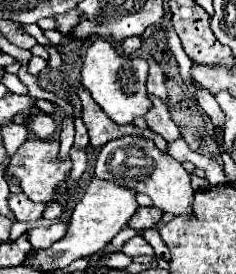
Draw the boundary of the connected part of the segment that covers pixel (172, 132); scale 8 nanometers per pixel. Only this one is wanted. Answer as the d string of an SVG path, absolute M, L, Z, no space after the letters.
M150 95L150 99L152 99L154 105L152 105L152 109L148 111L148 115L146 115L148 127L150 127L152 131L156 131L158 135L162 135L168 143L180 139L180 137L182 137L182 135L180 135L180 129L178 129L176 123L172 121L172 117L170 117L170 113L168 113L168 107L166 107L162 101L154 99L152 95Z

